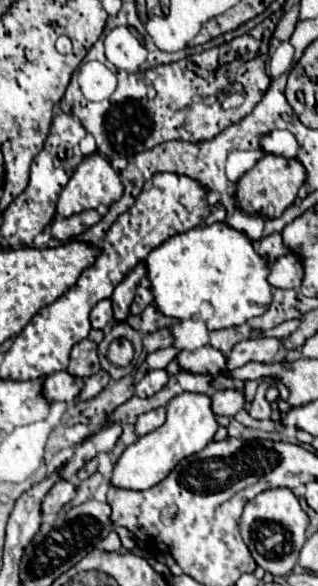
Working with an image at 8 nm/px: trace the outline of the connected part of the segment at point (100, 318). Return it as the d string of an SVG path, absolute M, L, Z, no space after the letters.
M101 300L89 314L91 326L97 330L105 330L111 320L113 320L113 310L111 310L111 300Z

